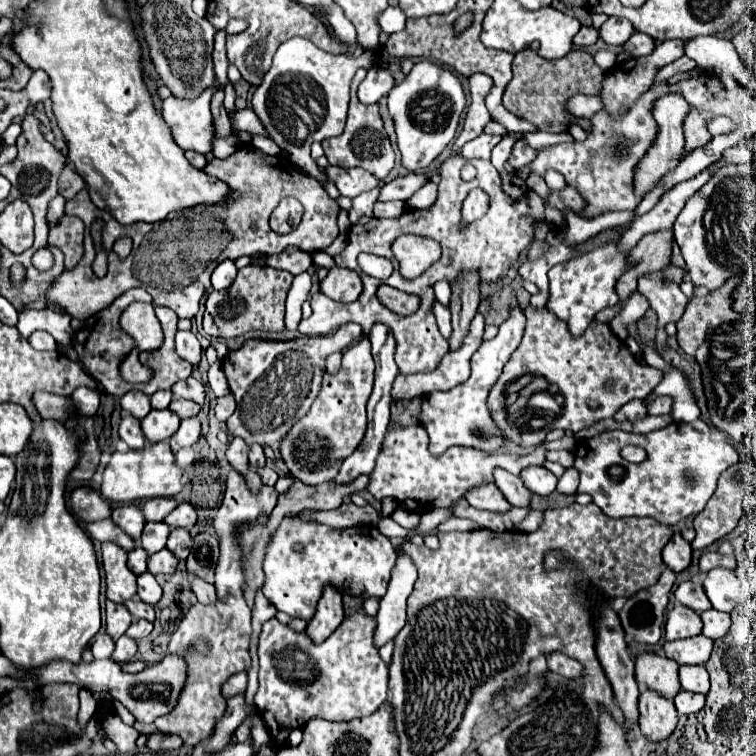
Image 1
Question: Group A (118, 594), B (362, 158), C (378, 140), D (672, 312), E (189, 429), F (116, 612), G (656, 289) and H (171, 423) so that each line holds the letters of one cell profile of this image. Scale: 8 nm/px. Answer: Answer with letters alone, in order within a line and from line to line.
A
B C
D G
E
F
H

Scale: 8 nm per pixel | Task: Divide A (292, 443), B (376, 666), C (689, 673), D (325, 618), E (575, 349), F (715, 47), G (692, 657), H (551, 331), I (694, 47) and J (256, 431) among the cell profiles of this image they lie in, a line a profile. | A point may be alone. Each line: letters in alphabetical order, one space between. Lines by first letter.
A
B
C
D
E H
F I
G
J

